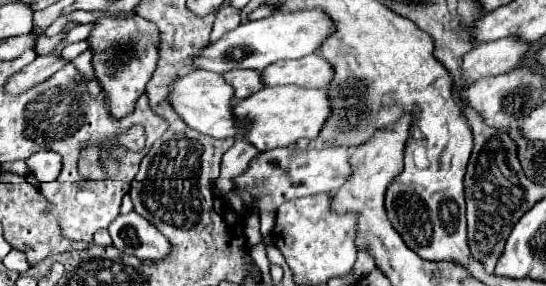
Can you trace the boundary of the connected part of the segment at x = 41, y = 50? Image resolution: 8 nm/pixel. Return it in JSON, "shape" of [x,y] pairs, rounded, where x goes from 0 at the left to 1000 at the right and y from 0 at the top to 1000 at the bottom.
{"shape":[[[125,77],[114,105],[110,105],[110,119],[103,119],[103,126],[95,126],[95,133],[88,133],[88,126],[70,126],[70,154],[66,154],[66,182],[70,189],[92,189],[117,133],[121,133],[121,119],[136,98],[136,91],[143,91],[139,77]]]}

